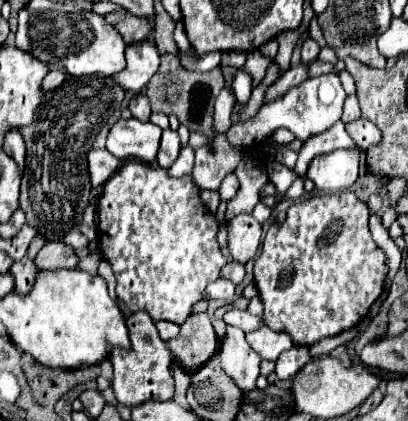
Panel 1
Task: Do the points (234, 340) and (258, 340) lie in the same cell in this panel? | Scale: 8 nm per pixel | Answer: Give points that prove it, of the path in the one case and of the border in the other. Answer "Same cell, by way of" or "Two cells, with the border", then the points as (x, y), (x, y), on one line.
Two cells, with the border (245, 334), (245, 338), (248, 342), (248, 345), (260, 356), (261, 360)

